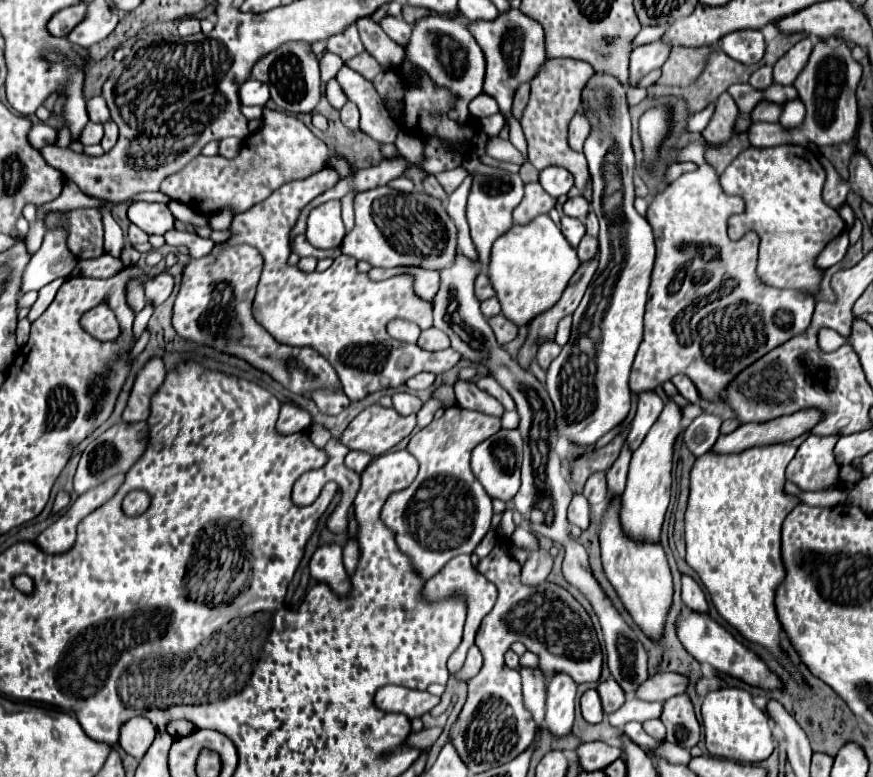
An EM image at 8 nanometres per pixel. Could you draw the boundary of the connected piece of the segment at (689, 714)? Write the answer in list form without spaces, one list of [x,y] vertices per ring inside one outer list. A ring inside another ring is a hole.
[[[687,693],[675,695],[673,699],[665,701],[665,709],[661,715],[663,725],[667,727],[667,741],[681,745],[685,749],[691,749],[699,743],[701,727],[695,717],[693,705],[687,697]]]

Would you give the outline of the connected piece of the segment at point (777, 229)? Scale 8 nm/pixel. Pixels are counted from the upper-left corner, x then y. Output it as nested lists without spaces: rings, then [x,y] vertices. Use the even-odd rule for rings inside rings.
[[[784,144],[779,147],[749,147],[743,151],[719,179],[727,195],[743,195],[747,209],[741,215],[731,215],[729,237],[741,239],[749,229],[761,237],[757,277],[771,287],[817,291],[821,269],[815,267],[815,257],[833,239],[833,231],[845,231],[843,219],[835,219],[835,209],[823,197],[825,169],[809,148]]]

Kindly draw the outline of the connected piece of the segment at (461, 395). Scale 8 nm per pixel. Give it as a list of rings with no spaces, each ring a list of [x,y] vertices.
[[[459,381],[455,385],[455,397],[459,401],[459,407],[463,407],[463,409],[479,411],[479,413],[493,415],[493,417],[501,417],[505,413],[503,405],[489,393],[477,389],[473,381]]]

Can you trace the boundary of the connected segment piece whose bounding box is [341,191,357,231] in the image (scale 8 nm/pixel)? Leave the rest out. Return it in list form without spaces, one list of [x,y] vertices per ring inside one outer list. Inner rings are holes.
[[[351,191],[351,193],[347,193],[341,199],[341,205],[343,205],[343,221],[345,221],[347,231],[353,229],[353,199],[355,199],[355,195],[357,195],[357,191]]]

